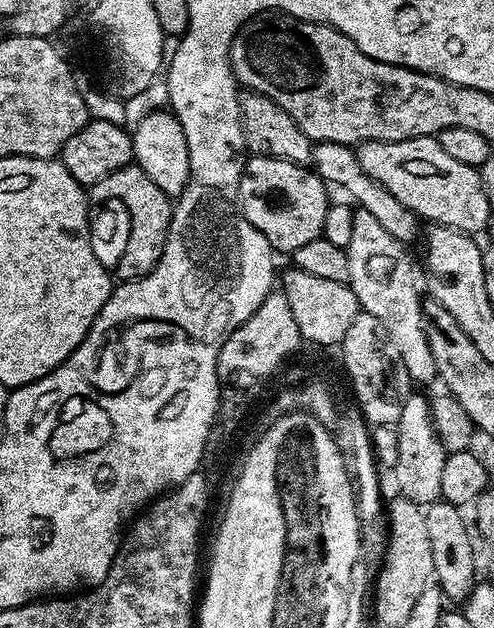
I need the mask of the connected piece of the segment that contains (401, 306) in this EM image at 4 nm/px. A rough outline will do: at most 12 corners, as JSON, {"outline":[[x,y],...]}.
{"outline":[[355,210],[347,285],[412,383],[435,382],[421,286],[399,242]]}

